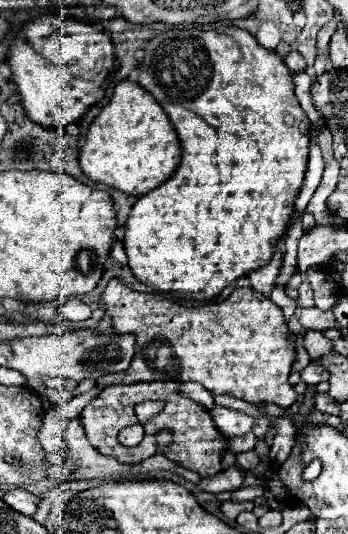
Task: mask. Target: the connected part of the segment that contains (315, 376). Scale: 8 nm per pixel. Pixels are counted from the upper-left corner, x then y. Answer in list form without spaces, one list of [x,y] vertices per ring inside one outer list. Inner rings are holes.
[[[312,361],[302,373],[302,379],[306,385],[318,385],[320,381],[326,381],[328,379],[328,369],[316,361]]]

